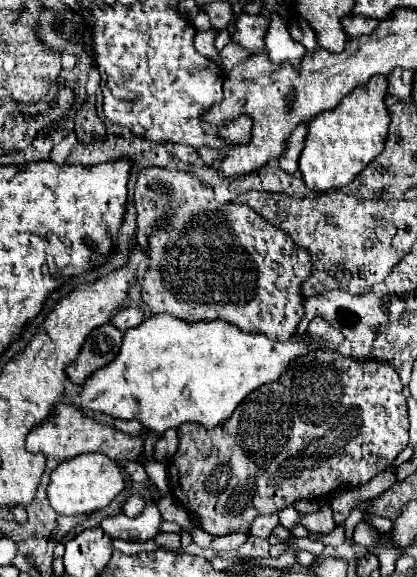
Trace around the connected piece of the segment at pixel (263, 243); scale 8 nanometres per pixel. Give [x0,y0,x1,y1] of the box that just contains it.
[134,168,312,342]

